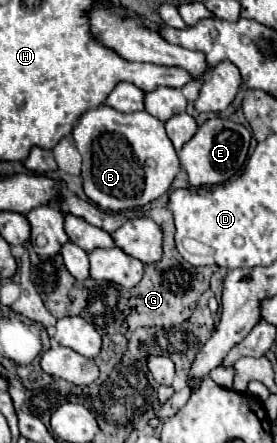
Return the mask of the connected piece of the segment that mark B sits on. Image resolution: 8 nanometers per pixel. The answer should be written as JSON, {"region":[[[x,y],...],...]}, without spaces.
{"region":[[[101,104],[79,118],[79,124],[73,128],[73,138],[83,156],[83,190],[103,210],[123,212],[147,206],[169,190],[181,170],[163,122],[145,110],[123,114]]]}

